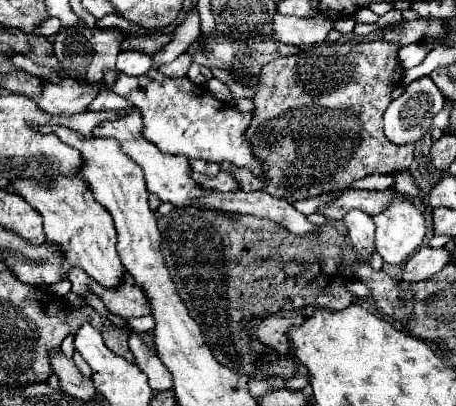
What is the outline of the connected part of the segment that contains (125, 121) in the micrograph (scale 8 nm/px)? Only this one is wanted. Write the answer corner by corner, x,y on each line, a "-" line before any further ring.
100,84
96,98
92,100
92,104
88,106
88,110
122,110
124,116
120,116
118,120
106,120
102,124
98,124
94,128
94,136
104,136
104,138
116,138
122,146
122,150
138,164
144,168
144,180
146,180
146,188
148,192
156,194
162,202
170,202
176,208
188,208
188,206
198,206
194,200
200,198
202,194
208,194
208,190
202,190
196,186
196,182
190,178
190,164
188,158
182,156
174,156
174,154
164,154
160,152
152,142
148,142
146,138
142,138
142,118
138,114
138,108
132,106
126,98
106,90
106,86

